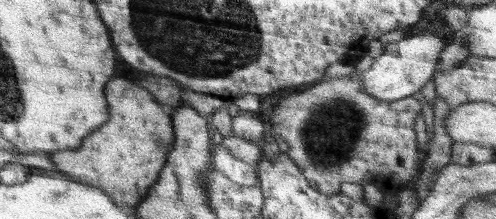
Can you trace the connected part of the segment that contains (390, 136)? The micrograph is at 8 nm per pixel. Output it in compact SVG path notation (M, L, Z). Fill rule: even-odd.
M355 71L345 77L319 81L306 91L286 96L271 108L269 123L274 135L287 141L289 149L286 154L307 178L309 185L321 193L337 193L343 182L363 187L373 184L378 188L385 184L390 192L395 193L417 173L419 150L413 127L421 114L421 103L413 96L397 101L378 100L361 89L361 73Z

